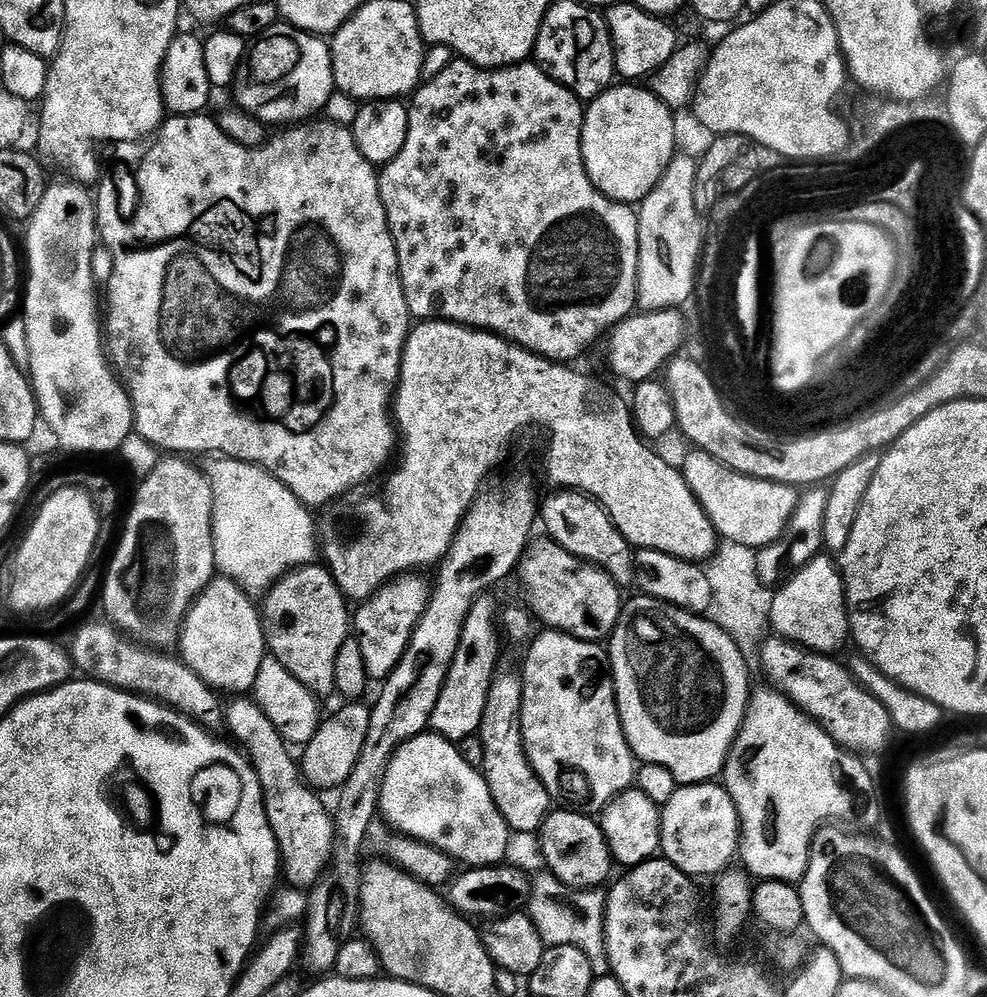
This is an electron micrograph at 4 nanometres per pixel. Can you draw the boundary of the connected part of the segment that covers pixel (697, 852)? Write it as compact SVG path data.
M716 782L685 784L677 787L674 798L660 810L660 852L690 878L715 877L725 871L738 856L742 837L740 816L728 789Z

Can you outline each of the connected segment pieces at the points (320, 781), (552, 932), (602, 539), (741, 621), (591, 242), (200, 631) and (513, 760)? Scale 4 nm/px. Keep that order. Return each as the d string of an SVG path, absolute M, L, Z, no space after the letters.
M360 702L347 703L332 718L321 723L314 738L303 749L300 756L301 775L308 786L314 790L339 789L349 778L358 762L365 745L369 726L371 725L371 709Z
M542 872L532 888L527 913L535 923L545 947L558 945L574 945L590 958L595 977L605 977L609 973L607 937L604 934L607 901L605 895L598 890L576 890L568 894L568 890L551 873Z
M556 490L553 496L542 500L538 516L542 524L544 520L544 528L548 531L545 533L550 539L558 542L558 546L570 550L570 554L600 565L621 586L627 585L627 580L629 583L633 579L633 549L597 500L575 490Z
M726 542L706 568L712 591L711 619L741 646L759 645L770 632L772 596L756 572L756 558L757 553L753 549Z
M456 58L453 61L428 85L417 87L408 110L406 146L402 146L398 158L383 165L378 172L380 197L396 243L408 311L420 322L450 320L466 328L493 332L495 336L503 336L545 360L576 362L572 360L578 359L599 338L600 332L607 333L637 311L640 244L637 213L629 205L603 196L590 182L580 145L585 109L569 88L551 80L532 62L511 64L509 68L479 68L469 60Z
M213 578L204 591L196 598L195 604L188 611L184 620L184 630L178 641L179 655L185 664L202 678L217 693L236 692L232 694L248 694L255 689L258 670L262 670L262 662L266 655L266 637L264 621L259 607L252 605L253 597L244 589L238 587L233 580L227 578Z
M501 671L492 681L488 701L482 714L478 731L480 745L484 747L482 775L488 784L490 794L507 822L509 829L515 832L539 833L550 811L548 799L550 793L544 783L537 778L532 763L524 749L524 739L520 729L520 711L524 682L519 675Z

